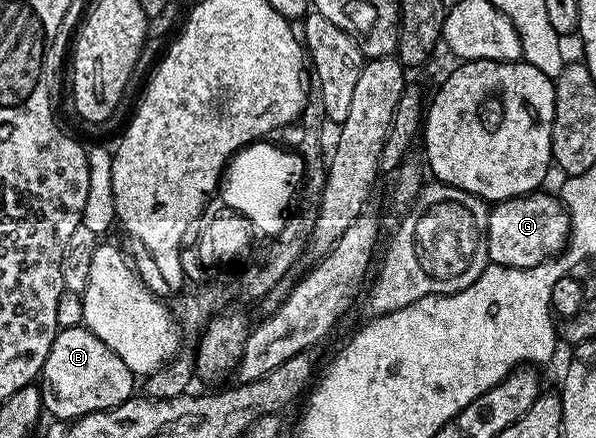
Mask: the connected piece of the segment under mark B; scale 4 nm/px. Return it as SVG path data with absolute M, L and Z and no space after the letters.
M85 326L60 328L57 331L54 342L50 346L50 354L44 363L43 380L45 413L49 417L52 415L60 420L68 420L67 422L75 422L92 412L105 412L107 408L117 408L122 402L133 399L134 396L132 392L133 372L127 368L122 358L110 346L106 346L106 343L100 341Z

